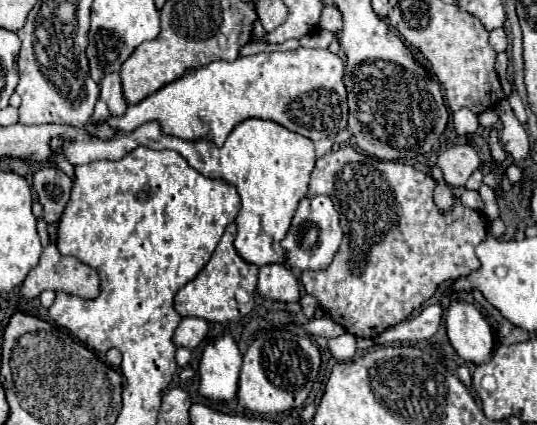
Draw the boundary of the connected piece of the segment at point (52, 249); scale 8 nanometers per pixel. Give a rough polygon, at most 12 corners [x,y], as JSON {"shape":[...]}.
{"shape":[[48,244],[22,284],[22,298],[42,290],[98,294],[98,274]]}

